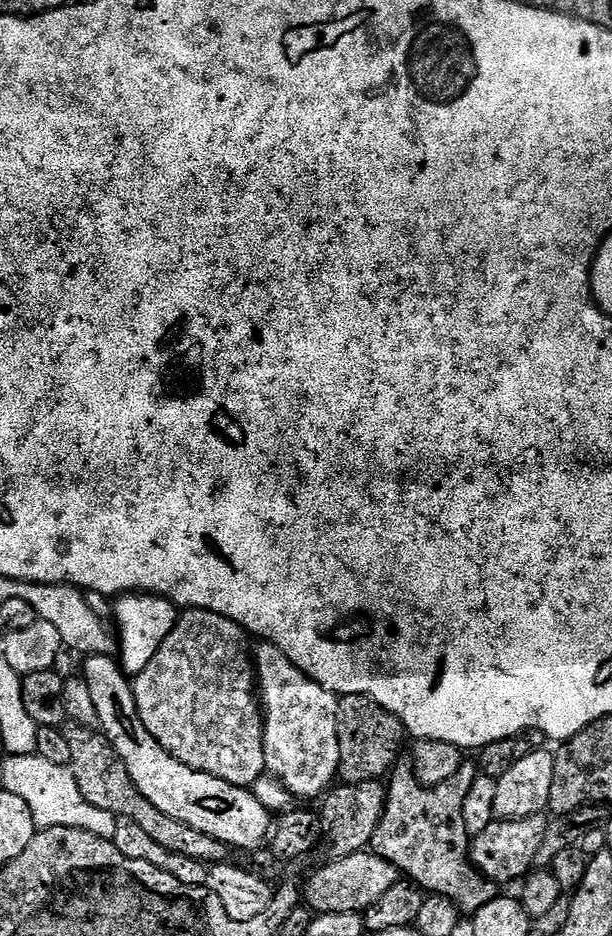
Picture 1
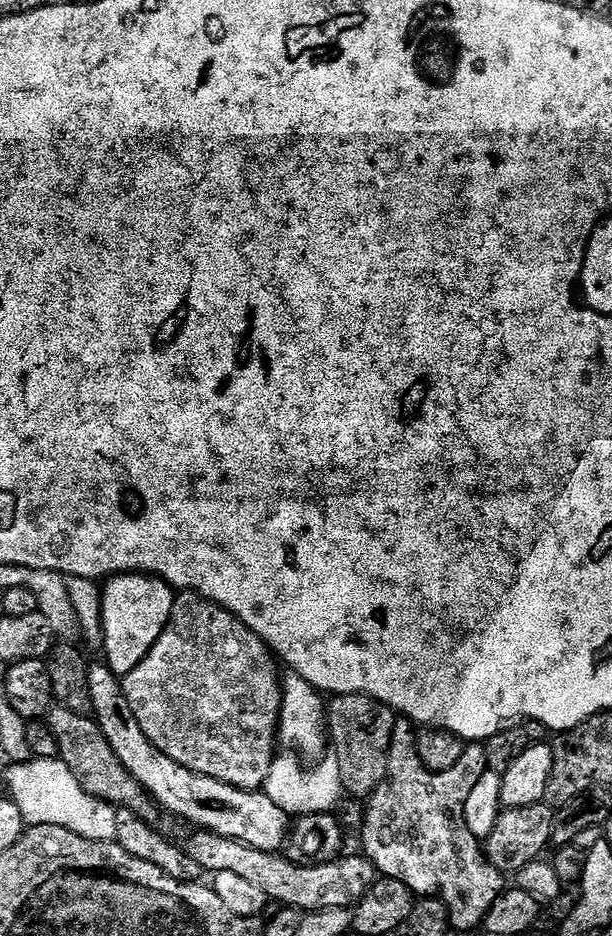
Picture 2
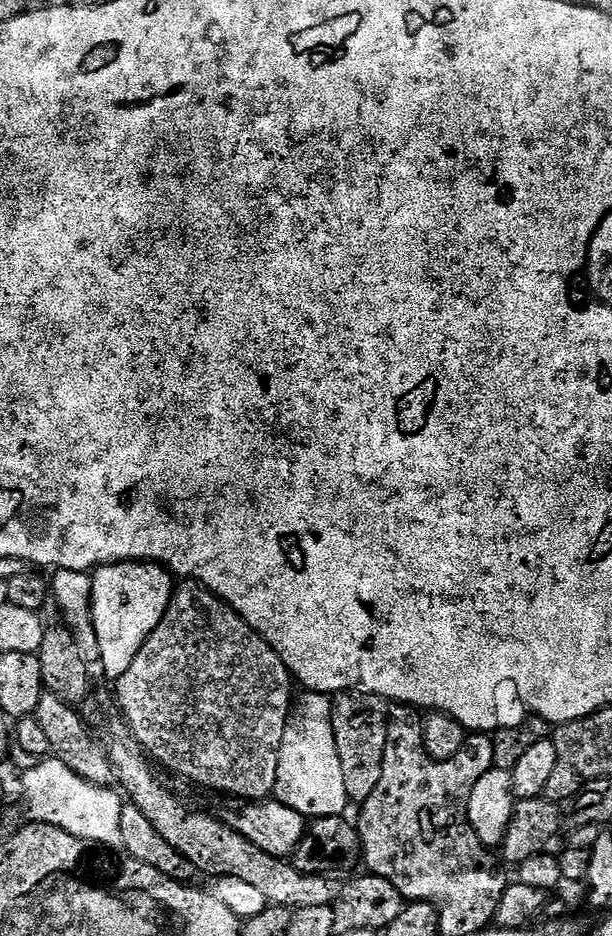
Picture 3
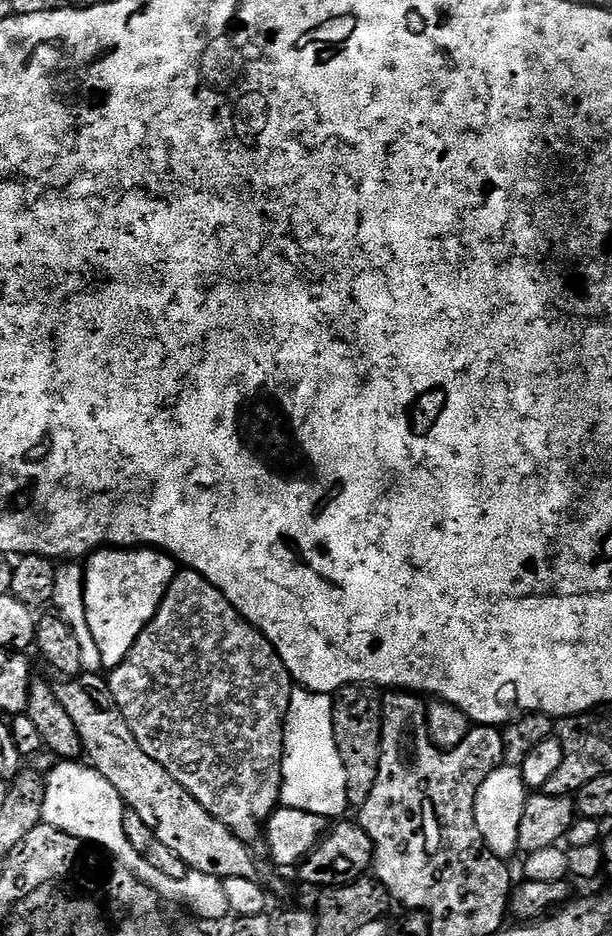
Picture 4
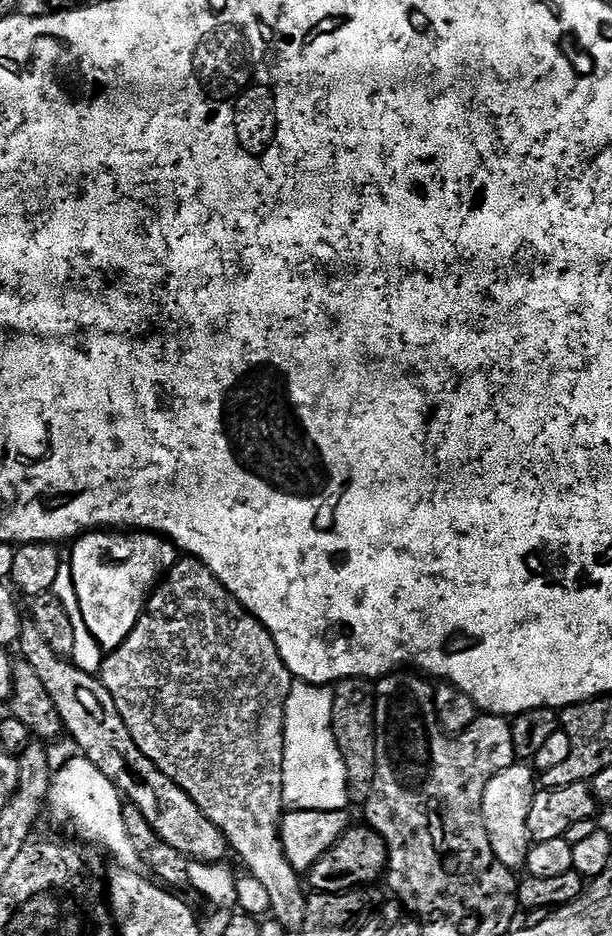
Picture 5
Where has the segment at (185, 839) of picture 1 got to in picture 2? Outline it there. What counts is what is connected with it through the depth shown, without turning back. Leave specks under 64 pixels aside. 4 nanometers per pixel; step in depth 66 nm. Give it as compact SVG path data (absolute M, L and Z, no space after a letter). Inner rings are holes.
M56 706L48 713L46 723L50 734L54 734L54 742L58 742L59 759L63 760L65 766L74 774L74 778L78 778L86 794L105 800L107 804L128 808L147 824L156 826L161 823L159 820L162 812L156 801L124 769L118 754L110 746L106 734L102 734L100 725L91 715Z

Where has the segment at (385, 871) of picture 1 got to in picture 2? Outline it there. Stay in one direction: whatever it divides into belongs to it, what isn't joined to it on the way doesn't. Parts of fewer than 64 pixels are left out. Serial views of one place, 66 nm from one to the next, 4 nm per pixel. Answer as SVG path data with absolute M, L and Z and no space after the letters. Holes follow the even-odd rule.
M196 830L193 833L193 836L188 840L188 844L186 843L186 850L190 854L190 858L194 858L194 862L198 862L198 866L204 868L205 873L225 872L226 874L239 874L244 881L251 882L257 890L262 890L262 894L266 894L269 901L276 903L277 900L277 905L285 908L297 908L298 911L305 914L317 912L318 910L334 910L335 908L351 909L367 892L372 890L378 879L376 868L368 861L367 856L363 854L357 854L357 856L348 854L329 864L303 868L287 860L280 852L254 850L254 846L246 846L242 842L219 836L213 832Z

